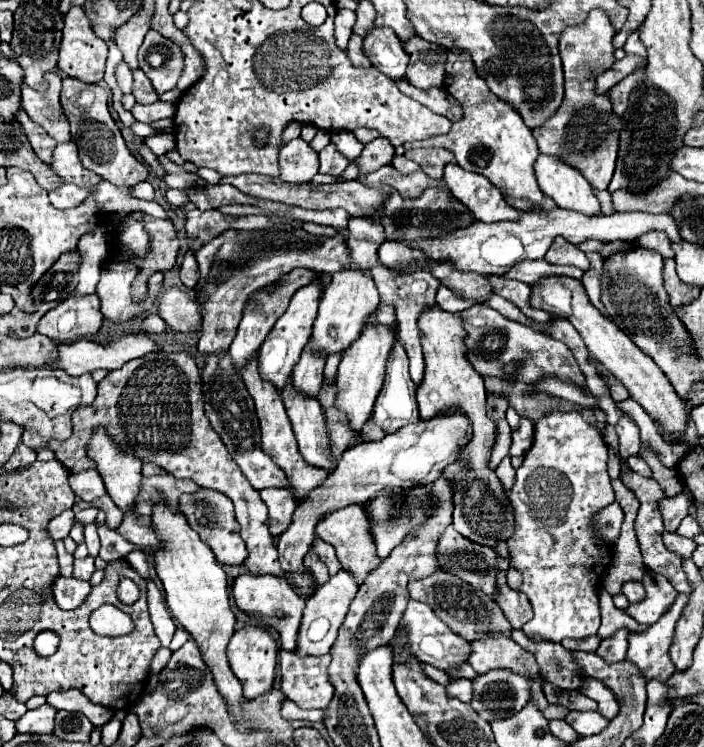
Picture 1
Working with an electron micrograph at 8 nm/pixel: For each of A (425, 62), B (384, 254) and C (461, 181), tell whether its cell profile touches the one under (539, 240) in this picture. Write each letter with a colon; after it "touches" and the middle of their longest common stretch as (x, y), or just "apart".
A: apart
B: touches (417, 249)
C: touches (499, 221)

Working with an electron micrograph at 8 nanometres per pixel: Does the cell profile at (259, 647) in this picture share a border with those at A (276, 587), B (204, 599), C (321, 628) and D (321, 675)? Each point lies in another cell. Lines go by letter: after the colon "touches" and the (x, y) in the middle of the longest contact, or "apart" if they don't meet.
A: touches (265, 627)
B: touches (231, 668)
C: apart
D: touches (277, 661)

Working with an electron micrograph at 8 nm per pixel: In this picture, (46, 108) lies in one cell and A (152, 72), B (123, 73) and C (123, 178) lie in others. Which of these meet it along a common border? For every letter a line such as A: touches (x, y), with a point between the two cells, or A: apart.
A: apart
B: apart
C: touches (63, 110)

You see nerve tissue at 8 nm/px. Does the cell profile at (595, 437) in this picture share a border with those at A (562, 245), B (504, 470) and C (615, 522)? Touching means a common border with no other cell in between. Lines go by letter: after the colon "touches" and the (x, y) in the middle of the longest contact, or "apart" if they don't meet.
A: apart
B: touches (514, 482)
C: touches (594, 527)

